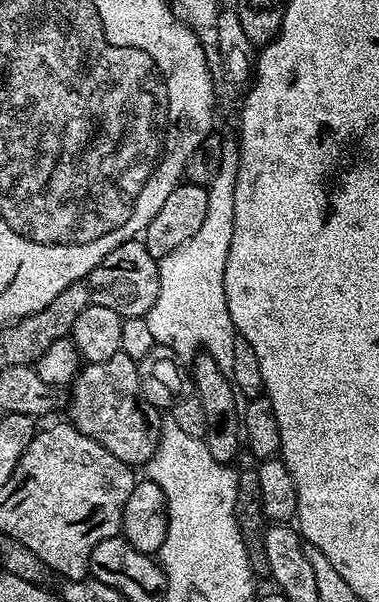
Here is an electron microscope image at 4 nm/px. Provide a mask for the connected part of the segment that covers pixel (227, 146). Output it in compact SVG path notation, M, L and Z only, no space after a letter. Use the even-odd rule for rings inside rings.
M235 136L222 139L219 175L207 187L207 216L199 232L191 240L159 260L160 291L156 303L144 318L148 321L157 346L172 349L178 358L186 361L203 351L214 359L218 368L231 376L233 350L238 338L228 311L224 293L224 266L227 265L235 228L236 177L239 173L239 147ZM198 352L198 353L197 353Z

